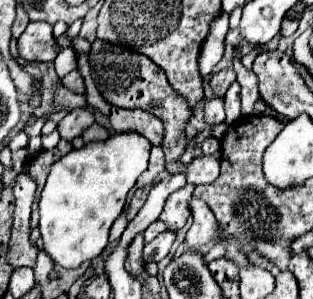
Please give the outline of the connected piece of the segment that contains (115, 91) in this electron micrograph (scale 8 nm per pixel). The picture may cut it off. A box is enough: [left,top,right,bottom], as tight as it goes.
[89,39,191,173]

